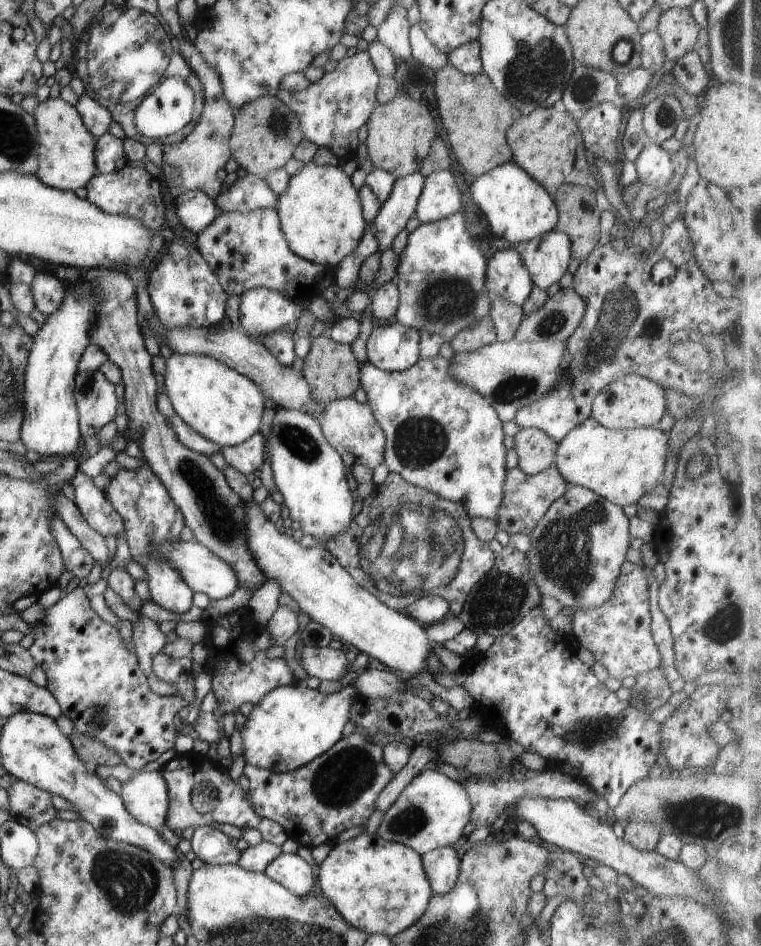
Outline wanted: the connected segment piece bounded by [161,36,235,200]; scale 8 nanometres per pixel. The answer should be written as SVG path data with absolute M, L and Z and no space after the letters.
M183 36L182 40L178 40L178 42L180 54L184 56L188 66L196 72L196 76L202 84L204 108L200 120L194 125L190 134L180 142L162 145L161 172L164 174L172 199L182 192L202 191L214 198L213 200L218 200L216 196L220 194L222 184L218 181L216 174L224 169L228 160L232 158L229 141L235 121L234 108L224 98L219 74L200 56L193 41Z

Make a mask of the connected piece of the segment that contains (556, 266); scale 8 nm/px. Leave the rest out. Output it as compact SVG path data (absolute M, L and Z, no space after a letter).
M550 230L532 238L524 250L518 252L535 287L546 290L560 282L572 258L572 241L567 234Z

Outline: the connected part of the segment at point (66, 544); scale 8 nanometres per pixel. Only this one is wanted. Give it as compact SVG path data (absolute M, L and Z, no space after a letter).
M54 516L50 520L50 530L60 549L66 570L72 572L76 579L88 577L93 566L93 558L87 550L84 550L80 540L70 532L70 528L64 524L64 520Z

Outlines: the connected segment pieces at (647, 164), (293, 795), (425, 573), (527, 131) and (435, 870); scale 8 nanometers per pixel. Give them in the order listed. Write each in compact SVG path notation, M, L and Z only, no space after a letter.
M648 142L636 158L638 180L662 190L662 187L670 182L672 172L674 172L670 157L671 154L662 146Z
M355 730L292 772L278 774L245 764L252 806L262 818L282 826L288 838L302 846L313 849L328 841L334 843L355 832L370 818L376 811L378 794L392 780L394 773L384 764L382 750L364 732Z
M390 473L384 483L364 498L361 512L354 516L352 524L340 534L326 542L326 550L363 586L388 608L407 612L409 603L423 595L438 593L449 604L449 612L456 617L460 612L472 586L484 578L495 564L490 544L480 540L471 527L471 517L460 502L440 498L420 486L406 482L398 474Z
M540 107L521 117L506 130L506 142L514 161L524 172L553 192L560 184L594 186L597 180L590 172L591 157L585 147L577 120L565 109Z
M452 846L436 848L421 855L422 864L430 881L433 894L446 894L456 884L460 861Z

